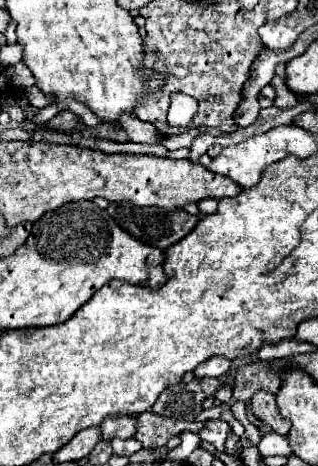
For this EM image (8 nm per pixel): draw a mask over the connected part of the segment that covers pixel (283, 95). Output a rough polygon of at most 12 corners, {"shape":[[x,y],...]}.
{"shape":[[273,78],[271,84],[277,90],[275,106],[293,108],[297,104],[291,90],[287,90],[281,78]]}

